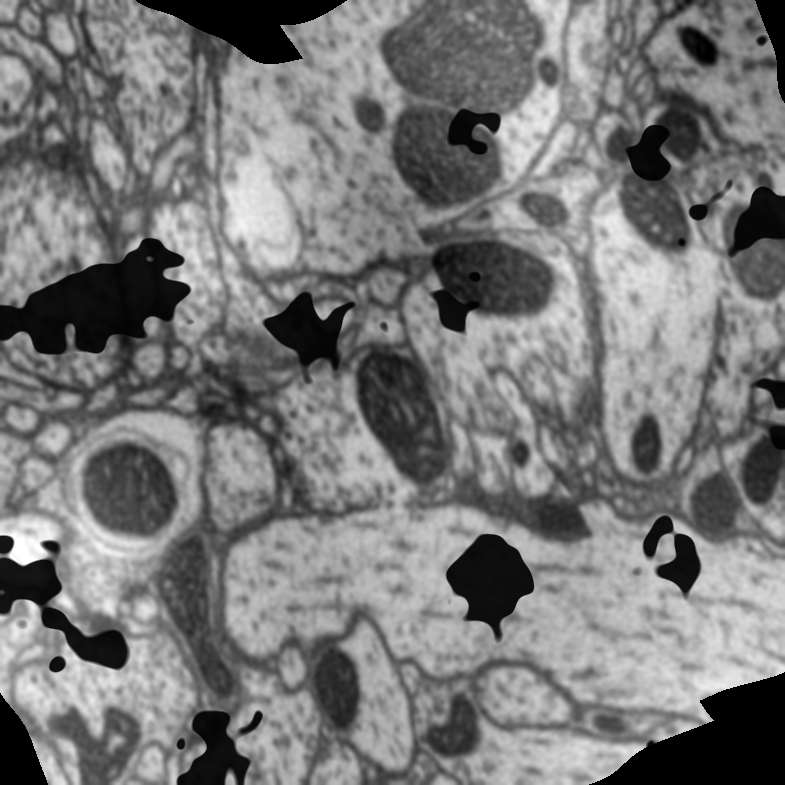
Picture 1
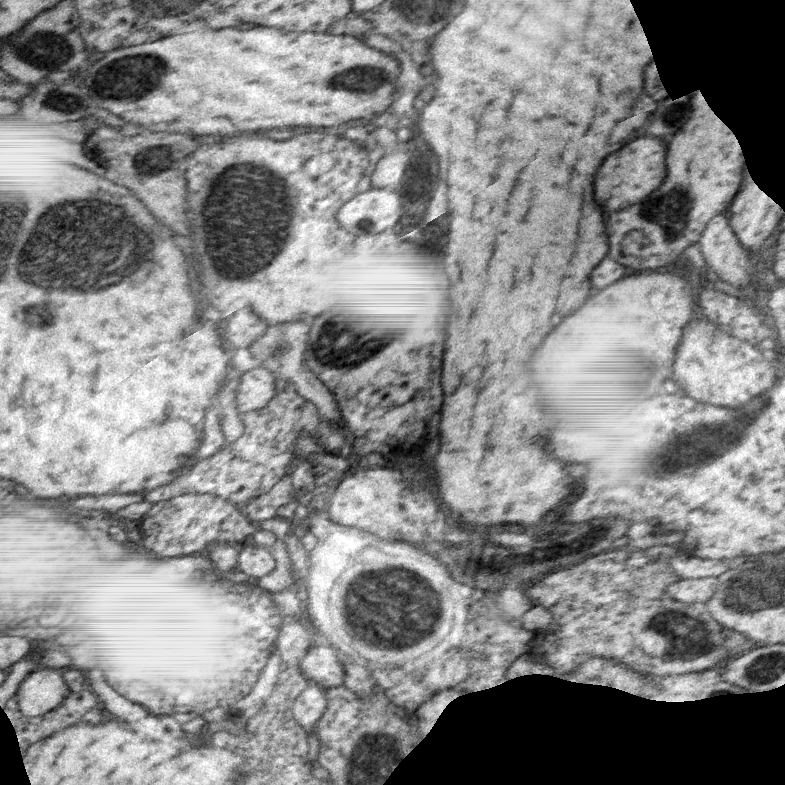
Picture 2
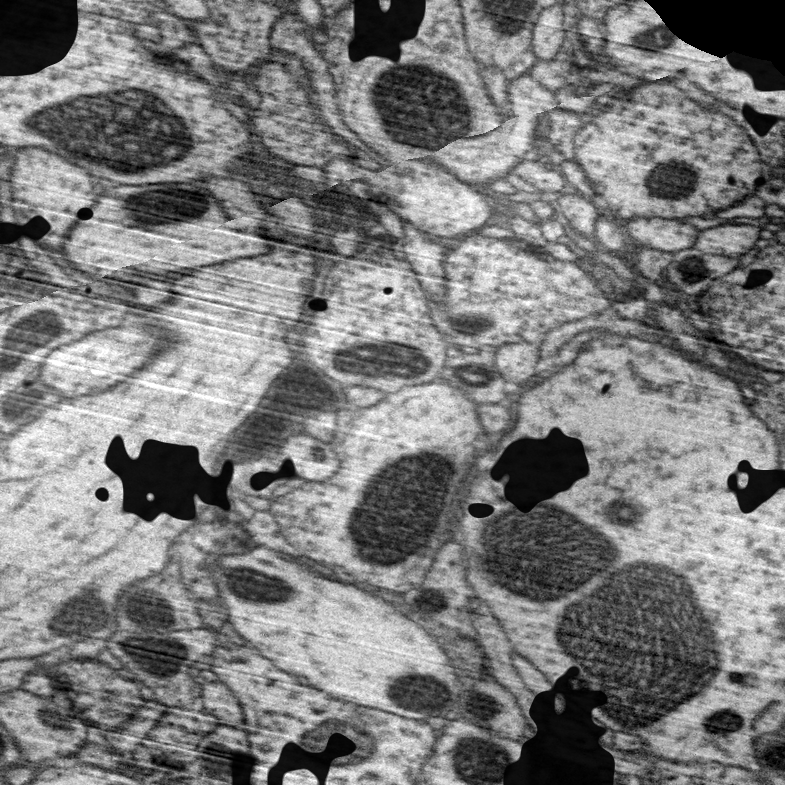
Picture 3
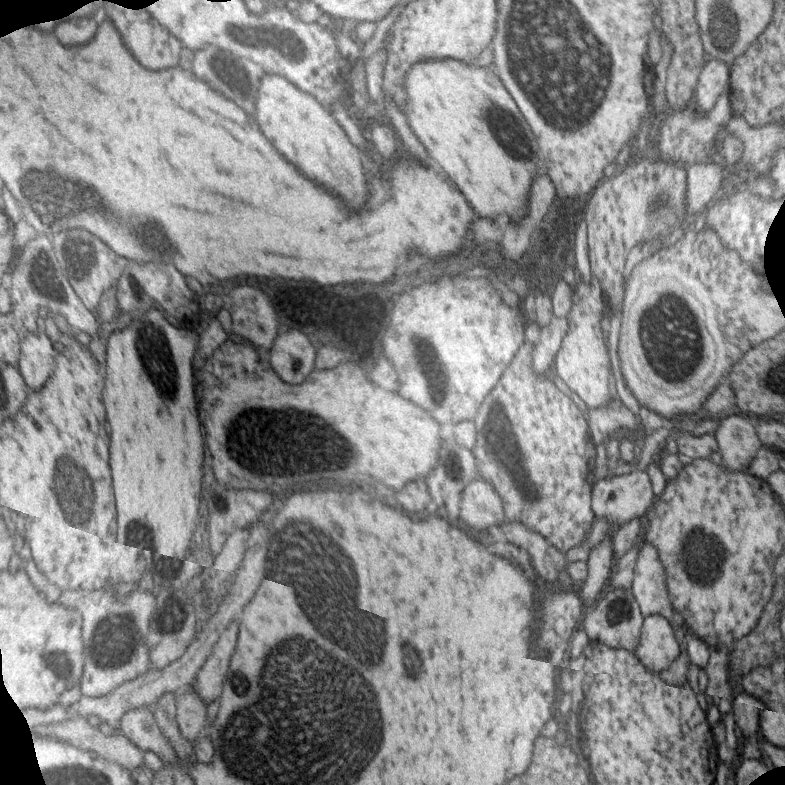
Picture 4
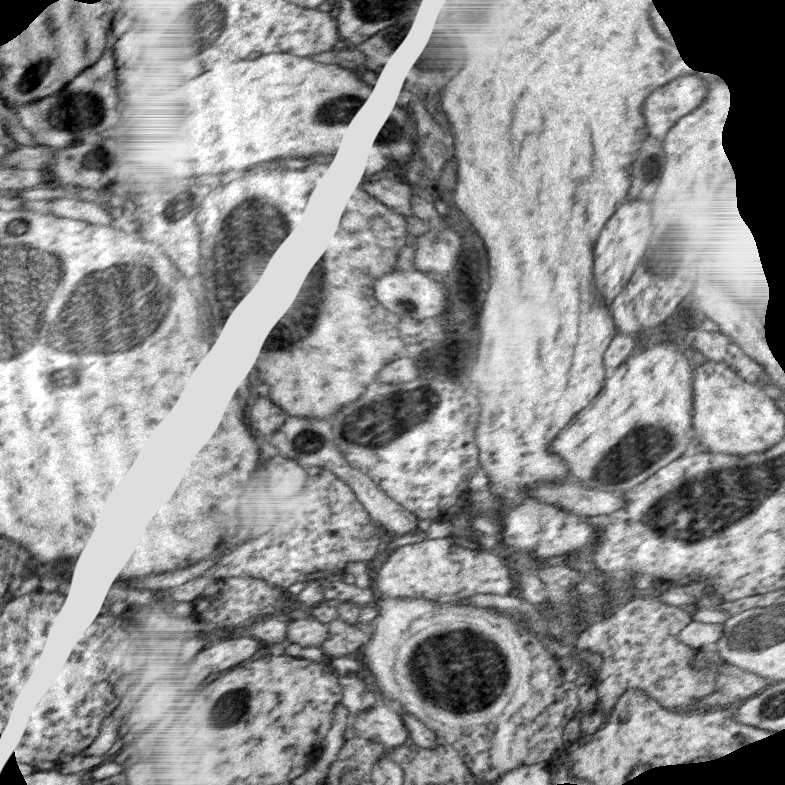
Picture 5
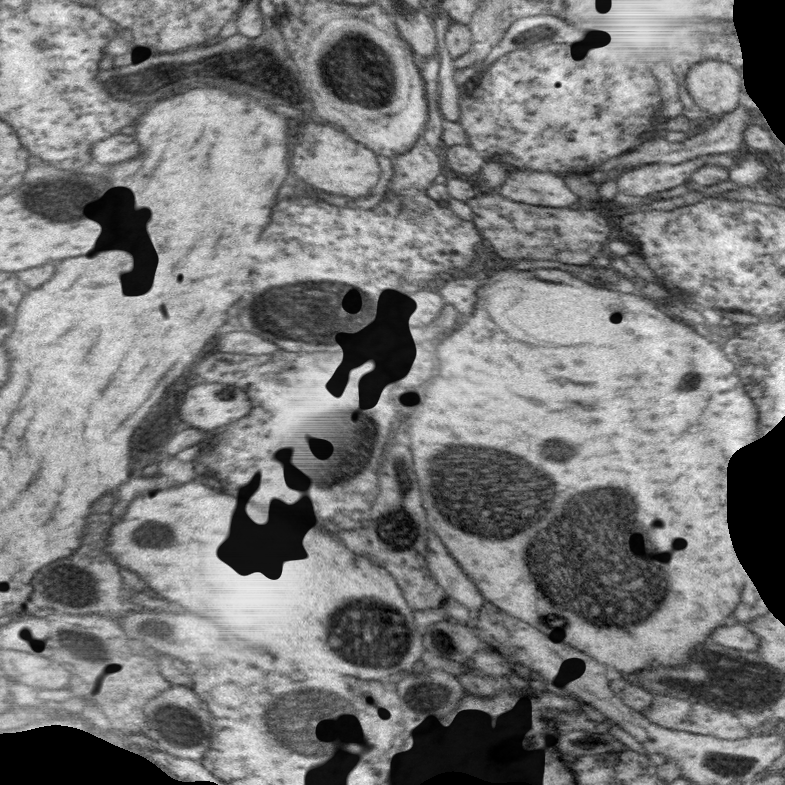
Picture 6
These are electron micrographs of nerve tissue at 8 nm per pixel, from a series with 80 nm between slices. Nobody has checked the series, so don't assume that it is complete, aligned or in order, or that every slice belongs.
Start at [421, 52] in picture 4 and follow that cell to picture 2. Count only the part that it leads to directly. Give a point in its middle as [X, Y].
[711, 367]

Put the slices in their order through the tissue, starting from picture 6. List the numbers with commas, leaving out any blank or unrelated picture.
6, 1, 2, 5, 3, 4

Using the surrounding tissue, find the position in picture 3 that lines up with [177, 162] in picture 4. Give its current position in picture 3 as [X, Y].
[92, 483]

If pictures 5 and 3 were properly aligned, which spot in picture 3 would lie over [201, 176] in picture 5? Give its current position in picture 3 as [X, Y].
[400, 611]

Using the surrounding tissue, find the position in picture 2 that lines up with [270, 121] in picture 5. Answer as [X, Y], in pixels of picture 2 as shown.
[258, 91]

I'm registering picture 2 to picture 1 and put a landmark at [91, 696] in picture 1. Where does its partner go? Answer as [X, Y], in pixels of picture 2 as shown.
[617, 652]

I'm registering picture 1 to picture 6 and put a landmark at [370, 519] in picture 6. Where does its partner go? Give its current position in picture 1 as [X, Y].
[544, 230]

